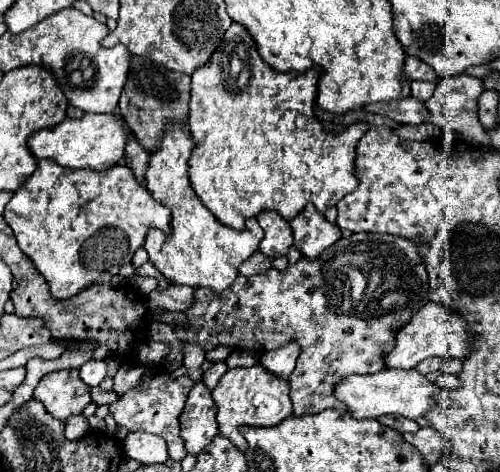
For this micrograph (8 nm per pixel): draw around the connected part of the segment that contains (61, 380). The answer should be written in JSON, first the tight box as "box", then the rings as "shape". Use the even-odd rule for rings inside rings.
{"box":[34,368,92,420],"shape":[[[76,368],[46,374],[38,382],[34,398],[40,400],[58,420],[66,420],[72,414],[82,414],[82,410],[92,402],[90,388],[80,380]]]}

